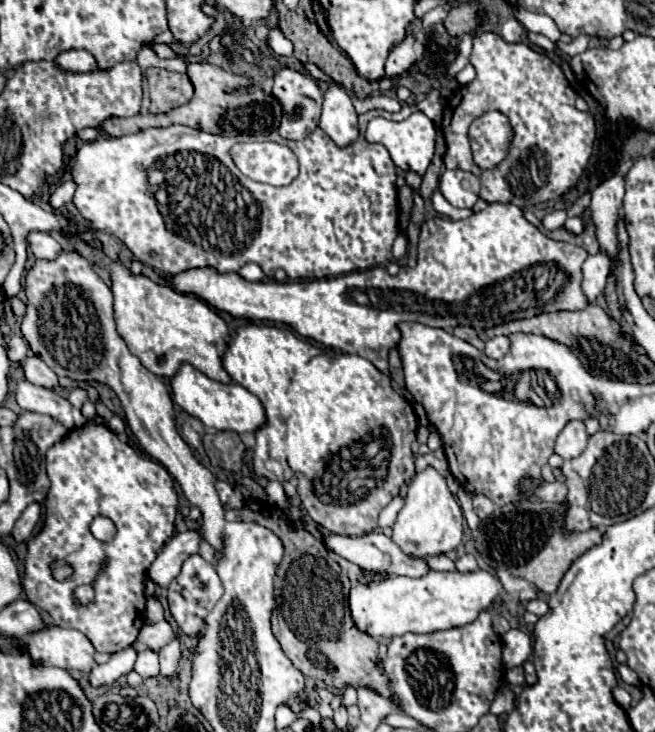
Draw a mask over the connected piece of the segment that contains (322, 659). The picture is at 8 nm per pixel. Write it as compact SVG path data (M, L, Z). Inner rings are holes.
M246 502L240 510L228 510L226 520L252 520L270 528L284 544L284 558L274 578L274 598L280 616L272 618L272 622L278 622L272 626L272 632L292 664L304 676L322 680L328 686L346 688L352 684L358 688L368 684L368 688L376 688L376 692L382 696L392 698L392 692L388 692L388 680L384 680L382 668L376 666L378 642L370 634L358 630L350 616L348 596L352 584L334 560L330 564L328 550L322 546L322 542L318 542L306 530L292 528L292 524L288 524L288 520L280 516L274 506L262 502ZM332 606L334 618L328 618L332 616Z

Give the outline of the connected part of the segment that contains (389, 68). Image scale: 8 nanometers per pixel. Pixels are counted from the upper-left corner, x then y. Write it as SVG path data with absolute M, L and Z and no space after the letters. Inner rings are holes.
M408 32L406 38L396 44L386 60L386 76L394 78L394 76L404 76L412 70L412 66L416 64L416 40L414 34Z

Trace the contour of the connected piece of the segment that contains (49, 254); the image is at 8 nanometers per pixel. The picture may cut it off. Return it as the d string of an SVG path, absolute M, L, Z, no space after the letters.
M30 232L26 236L26 242L30 244L36 258L52 260L56 258L56 252L60 252L60 244L48 232Z

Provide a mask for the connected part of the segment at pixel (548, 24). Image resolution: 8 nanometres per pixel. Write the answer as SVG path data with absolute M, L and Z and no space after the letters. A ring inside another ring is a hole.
M518 8L514 14L516 14L516 20L518 20L528 32L538 32L538 34L548 36L552 42L558 42L560 30L556 28L556 24L554 24L548 16L536 14L536 12L528 12L528 10L524 10L524 8Z

